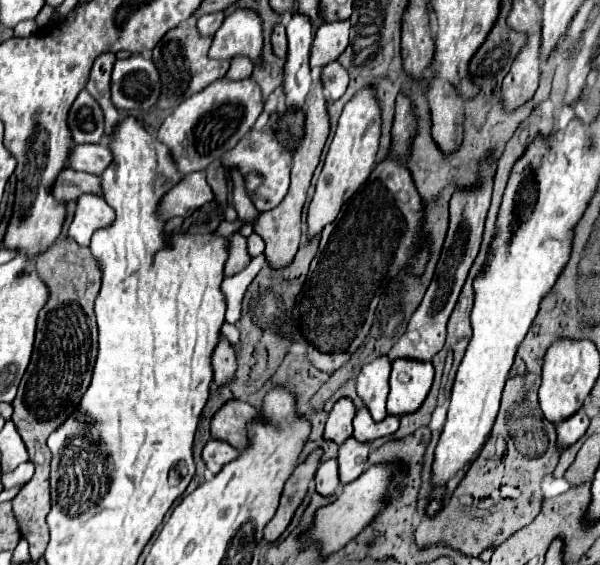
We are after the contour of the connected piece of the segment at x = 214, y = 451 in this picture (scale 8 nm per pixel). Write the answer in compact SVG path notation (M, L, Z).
M208 441L208 445L204 447L204 463L210 469L210 473L220 473L220 467L224 467L224 463L230 463L232 459L236 459L236 455L240 455L238 449L234 449L232 445L224 443L224 441Z

